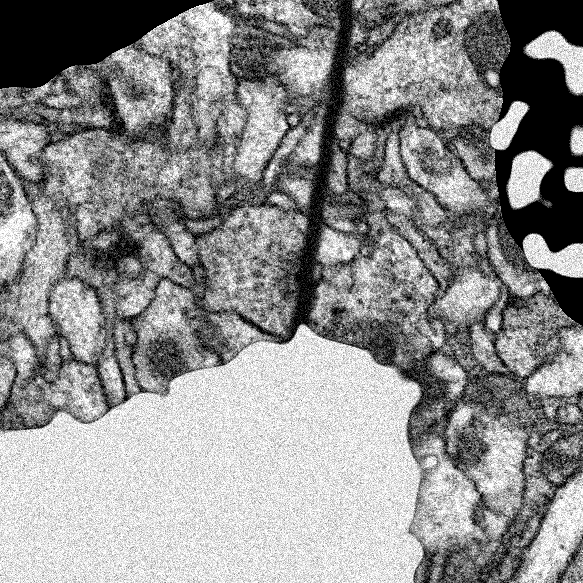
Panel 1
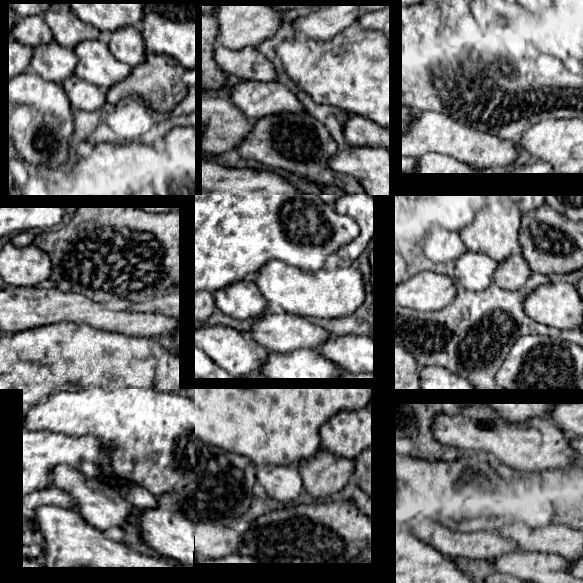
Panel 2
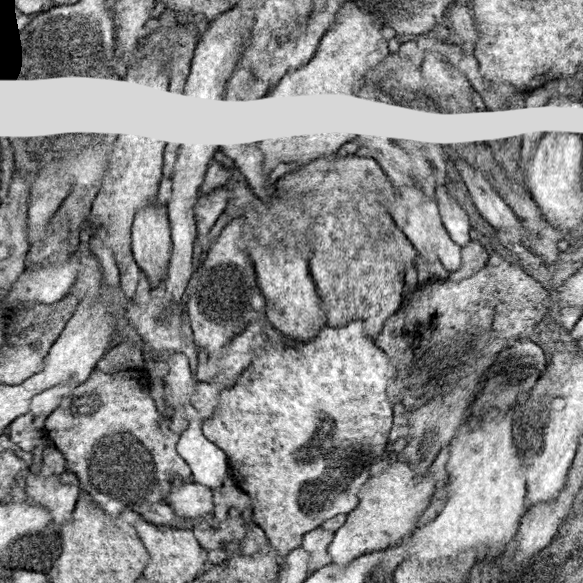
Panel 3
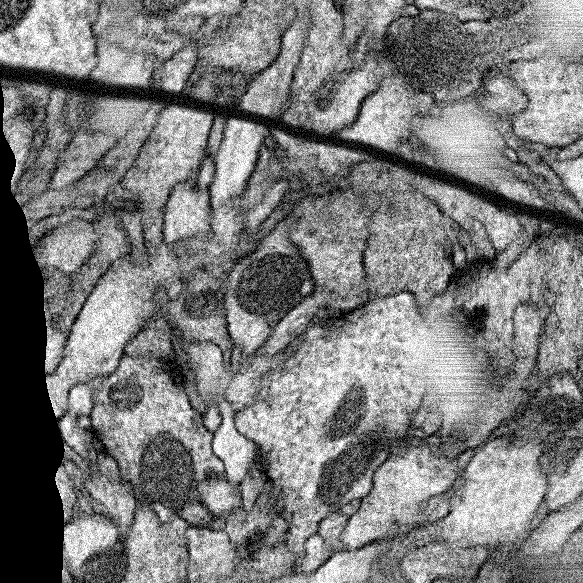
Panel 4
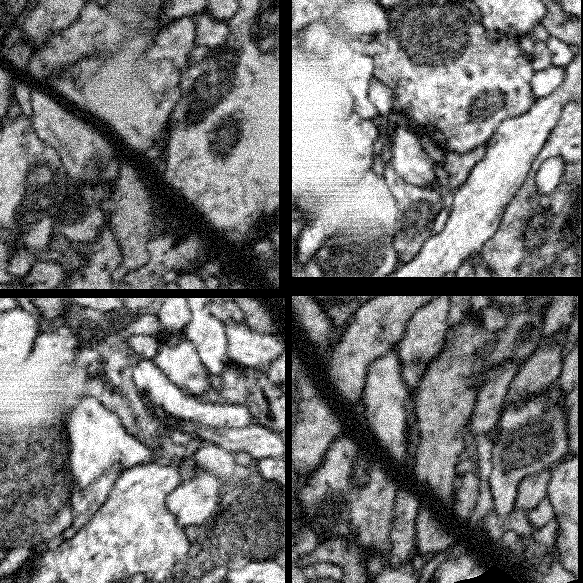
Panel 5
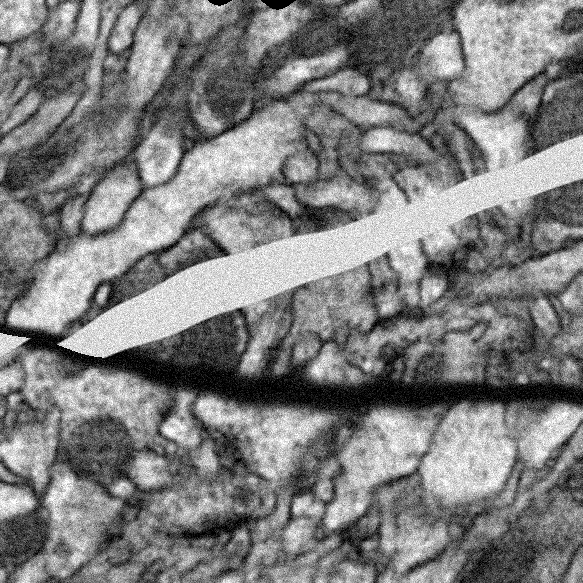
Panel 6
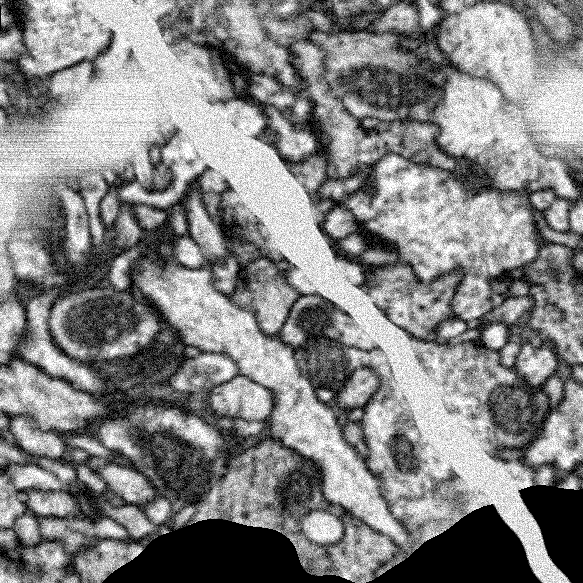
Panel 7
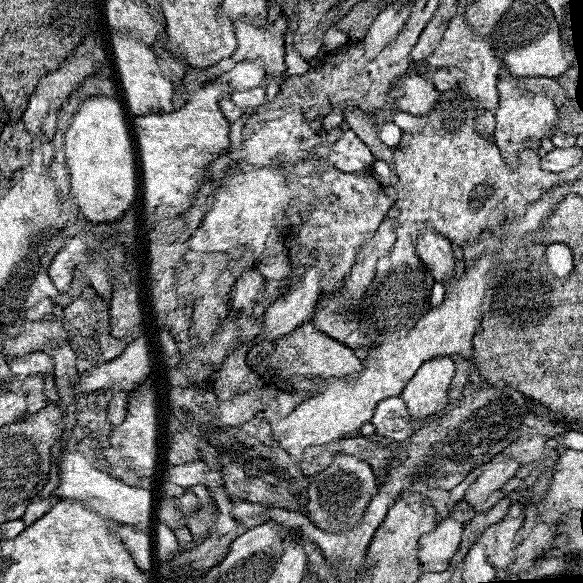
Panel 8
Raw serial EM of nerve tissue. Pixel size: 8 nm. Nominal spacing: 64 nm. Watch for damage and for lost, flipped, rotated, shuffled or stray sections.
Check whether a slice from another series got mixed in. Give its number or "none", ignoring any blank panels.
2

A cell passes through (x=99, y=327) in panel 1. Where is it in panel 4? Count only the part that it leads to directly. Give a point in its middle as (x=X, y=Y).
(x=188, y=211)

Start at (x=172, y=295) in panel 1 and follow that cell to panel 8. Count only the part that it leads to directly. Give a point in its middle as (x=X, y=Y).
(x=339, y=314)

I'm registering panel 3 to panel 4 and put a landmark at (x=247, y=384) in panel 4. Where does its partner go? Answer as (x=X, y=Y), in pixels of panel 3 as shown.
(x=215, y=394)

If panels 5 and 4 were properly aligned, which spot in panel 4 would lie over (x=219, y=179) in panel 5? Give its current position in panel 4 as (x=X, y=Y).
(x=367, y=377)

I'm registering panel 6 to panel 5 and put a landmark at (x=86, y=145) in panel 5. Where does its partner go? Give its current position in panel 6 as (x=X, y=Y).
(x=475, y=424)

